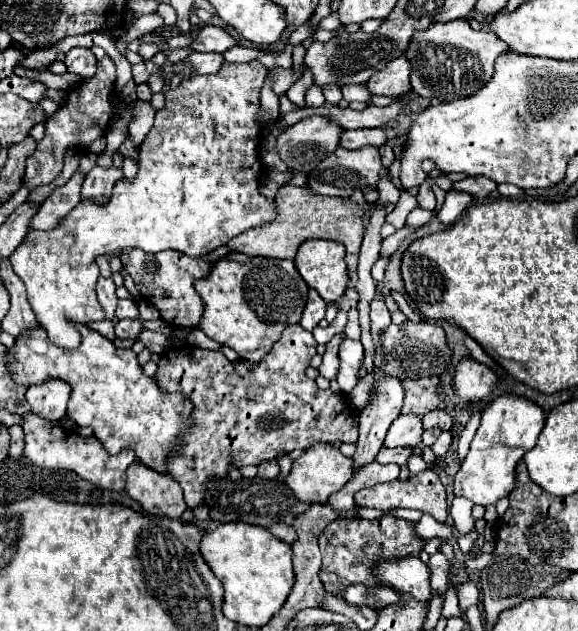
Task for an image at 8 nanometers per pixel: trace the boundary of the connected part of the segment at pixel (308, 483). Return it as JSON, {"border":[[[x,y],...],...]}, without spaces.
{"border":[[[313,443],[305,449],[305,453],[293,461],[293,467],[287,475],[287,485],[291,487],[293,495],[299,501],[311,501],[311,503],[327,503],[327,497],[335,491],[339,491],[349,479],[351,479],[351,465],[353,461],[345,457],[337,447],[331,443]]]}

